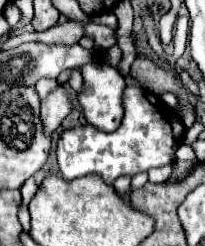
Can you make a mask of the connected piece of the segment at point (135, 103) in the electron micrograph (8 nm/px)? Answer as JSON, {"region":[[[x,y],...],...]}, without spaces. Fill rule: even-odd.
{"region":[[[129,85],[125,89],[123,103],[125,117],[119,129],[115,129],[113,133],[99,131],[89,123],[63,131],[57,143],[57,161],[59,173],[65,181],[97,173],[99,177],[103,177],[105,183],[111,185],[121,175],[133,177],[141,171],[149,171],[151,167],[163,167],[175,161],[177,139],[181,145],[185,133],[185,127],[177,113],[169,109],[155,93],[135,85]]]}

